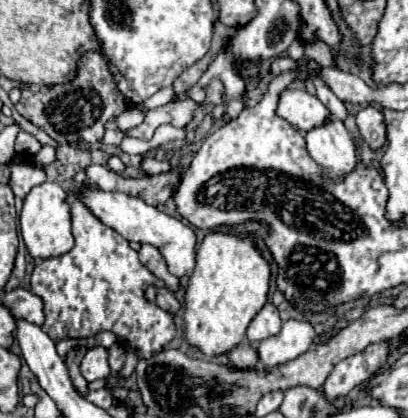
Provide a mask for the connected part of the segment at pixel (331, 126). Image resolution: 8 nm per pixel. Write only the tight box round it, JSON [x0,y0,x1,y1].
[306,117,358,179]

